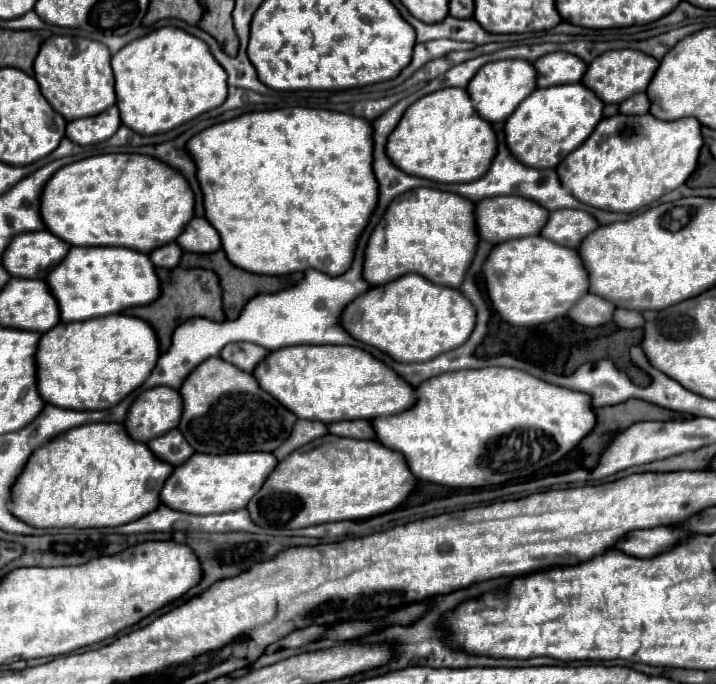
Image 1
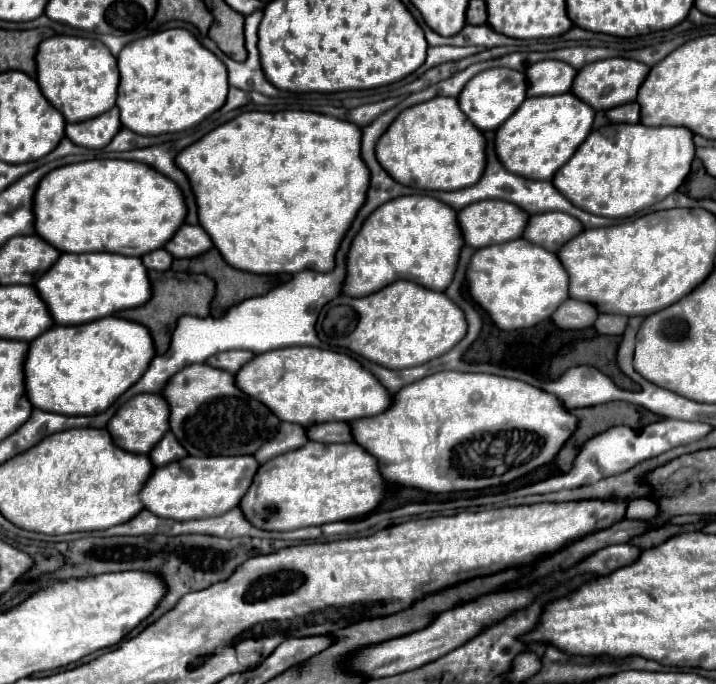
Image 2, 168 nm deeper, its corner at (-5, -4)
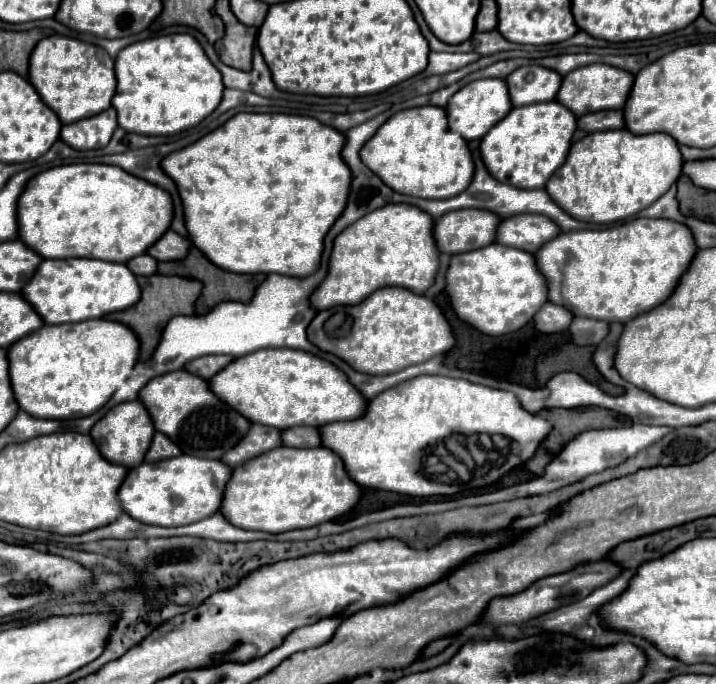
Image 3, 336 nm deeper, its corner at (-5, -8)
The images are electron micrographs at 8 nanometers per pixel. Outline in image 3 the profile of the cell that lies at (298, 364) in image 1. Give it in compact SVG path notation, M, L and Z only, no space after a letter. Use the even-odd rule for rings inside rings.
M269 348L241 356L221 374L215 374L209 384L253 424L277 426L281 430L355 420L367 412L367 400L337 366L315 354L291 348Z

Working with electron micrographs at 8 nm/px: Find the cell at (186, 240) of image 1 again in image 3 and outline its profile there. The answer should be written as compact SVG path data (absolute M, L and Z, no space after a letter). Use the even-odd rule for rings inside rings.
M169 230L163 238L159 238L147 252L157 258L159 262L167 262L167 260L183 260L189 254L191 248L191 240Z

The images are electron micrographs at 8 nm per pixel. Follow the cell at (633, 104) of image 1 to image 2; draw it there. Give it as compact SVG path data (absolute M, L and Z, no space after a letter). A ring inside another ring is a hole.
M629 102L625 106L615 106L613 110L605 112L605 116L611 122L629 122L629 124L637 124L639 122L639 106L637 102Z

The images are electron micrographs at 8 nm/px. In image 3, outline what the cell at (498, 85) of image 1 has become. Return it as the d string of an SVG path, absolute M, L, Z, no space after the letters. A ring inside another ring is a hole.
M485 78L485 80L475 80L463 86L457 94L451 96L447 104L447 116L449 116L449 128L457 134L461 134L465 140L481 140L509 110L513 108L511 98L509 98L509 88L505 78Z

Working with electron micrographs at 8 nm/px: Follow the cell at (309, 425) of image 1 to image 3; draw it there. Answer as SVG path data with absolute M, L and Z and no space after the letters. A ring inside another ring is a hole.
M253 424L253 430L249 430L249 438L245 438L245 442L241 442L241 446L237 446L237 450L229 450L229 454L225 454L225 458L221 458L221 460L229 462L229 466L241 466L247 460L251 460L259 454L265 454L273 448L279 448L279 446L283 446L279 428Z

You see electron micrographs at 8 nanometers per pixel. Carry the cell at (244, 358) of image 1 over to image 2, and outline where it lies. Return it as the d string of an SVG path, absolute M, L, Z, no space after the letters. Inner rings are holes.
M229 350L229 352L225 352L225 354L215 354L213 358L205 360L205 364L235 374L235 372L237 372L243 364L247 364L253 356L255 356L255 354L249 352L249 350Z

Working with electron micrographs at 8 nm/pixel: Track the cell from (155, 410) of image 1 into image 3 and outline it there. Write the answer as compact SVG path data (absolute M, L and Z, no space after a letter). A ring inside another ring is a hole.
M133 400L133 402L123 402L113 406L91 430L91 436L99 448L99 452L103 454L103 458L107 458L109 462L133 468L139 466L145 458L145 452L151 446L151 440L155 436L155 426L153 420L147 412L147 408L143 406L143 402Z

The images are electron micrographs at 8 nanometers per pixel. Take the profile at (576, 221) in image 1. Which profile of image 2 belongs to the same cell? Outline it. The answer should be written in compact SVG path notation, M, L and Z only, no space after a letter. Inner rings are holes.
M545 212L529 216L529 222L523 230L523 238L543 246L545 250L557 252L567 240L577 236L583 230L581 222L565 212Z

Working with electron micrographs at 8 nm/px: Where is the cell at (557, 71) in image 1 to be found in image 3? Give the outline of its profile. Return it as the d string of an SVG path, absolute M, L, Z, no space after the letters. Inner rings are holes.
M521 66L507 76L513 106L529 102L551 102L561 88L561 76L543 66Z

